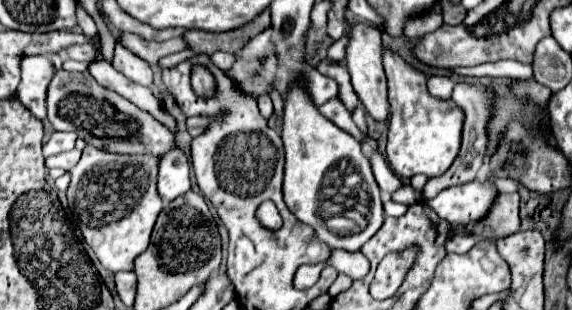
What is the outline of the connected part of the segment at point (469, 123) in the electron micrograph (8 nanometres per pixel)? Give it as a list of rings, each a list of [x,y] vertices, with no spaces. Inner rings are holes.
[[[456,84],[454,92],[452,92],[452,100],[458,104],[458,108],[462,108],[464,112],[464,128],[462,128],[462,146],[460,146],[460,154],[456,156],[452,168],[448,168],[448,172],[444,172],[438,178],[430,178],[428,184],[424,186],[424,196],[430,198],[430,194],[438,194],[450,186],[458,186],[458,184],[466,184],[472,182],[478,168],[482,166],[482,158],[486,152],[486,124],[490,118],[490,102],[492,102],[492,94],[478,88],[478,86],[468,86],[468,84]]]

